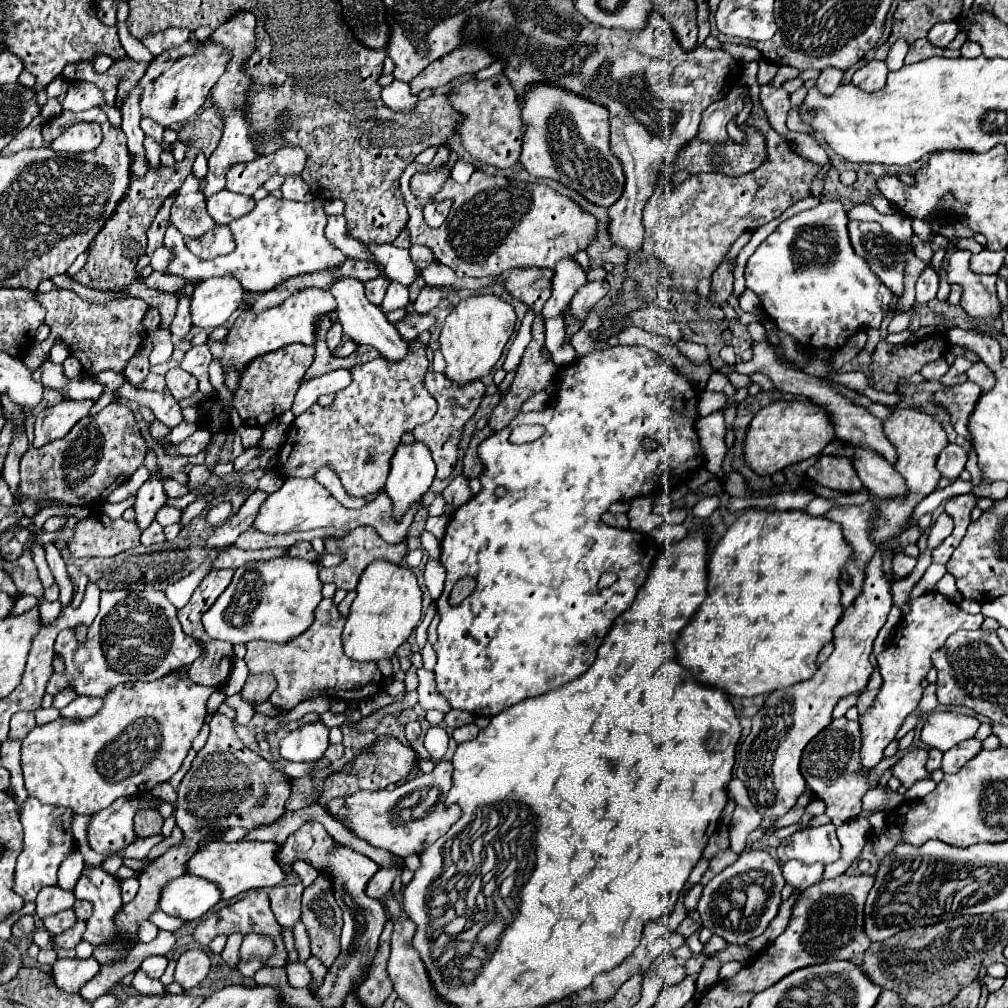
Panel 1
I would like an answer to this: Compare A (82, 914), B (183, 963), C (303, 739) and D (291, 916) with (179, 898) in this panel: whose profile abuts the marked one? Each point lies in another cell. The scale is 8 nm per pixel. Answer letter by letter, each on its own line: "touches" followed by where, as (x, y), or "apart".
A: apart
B: apart
C: apart
D: apart

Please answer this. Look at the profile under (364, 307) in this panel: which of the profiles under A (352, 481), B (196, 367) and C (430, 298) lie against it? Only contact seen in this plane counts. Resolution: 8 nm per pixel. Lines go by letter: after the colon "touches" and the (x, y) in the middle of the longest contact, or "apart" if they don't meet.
A: touches (396, 360)
B: apart
C: apart

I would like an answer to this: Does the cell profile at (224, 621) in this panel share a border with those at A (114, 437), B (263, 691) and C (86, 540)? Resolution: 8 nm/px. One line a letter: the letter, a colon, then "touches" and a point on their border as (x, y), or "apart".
A: apart
B: apart
C: apart

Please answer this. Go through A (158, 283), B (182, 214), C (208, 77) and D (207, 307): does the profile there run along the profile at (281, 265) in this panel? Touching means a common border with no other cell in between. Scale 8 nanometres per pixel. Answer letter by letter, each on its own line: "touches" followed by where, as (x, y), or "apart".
A: touches (176, 276)
B: touches (178, 230)
C: apart
D: touches (224, 276)

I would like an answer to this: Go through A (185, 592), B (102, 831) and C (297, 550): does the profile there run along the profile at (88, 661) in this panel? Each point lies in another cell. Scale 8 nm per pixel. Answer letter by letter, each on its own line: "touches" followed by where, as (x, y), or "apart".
A: touches (169, 600)
B: apart
C: apart

